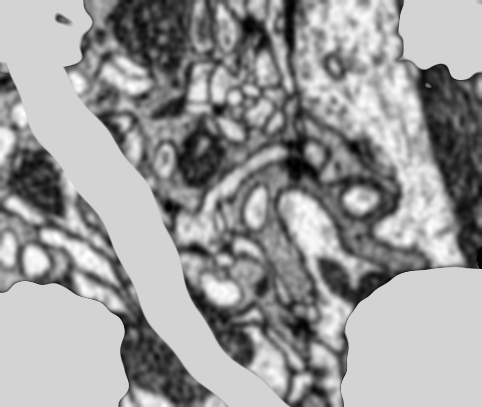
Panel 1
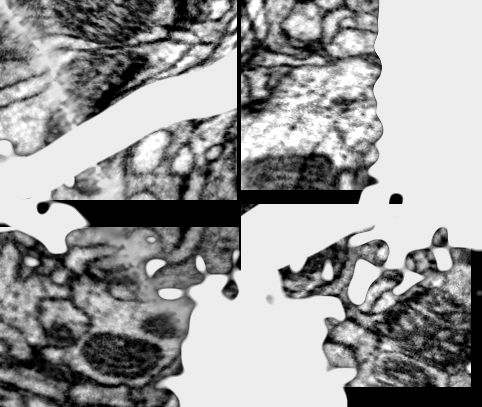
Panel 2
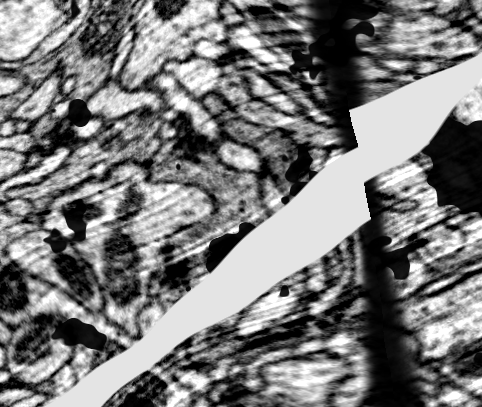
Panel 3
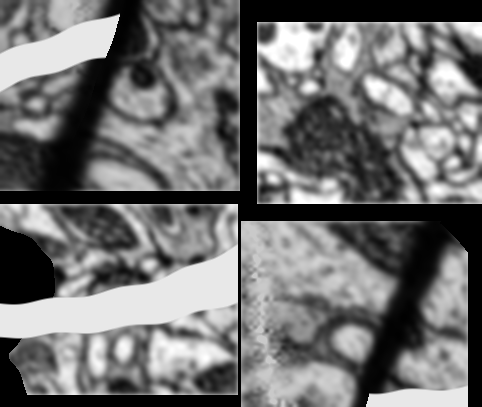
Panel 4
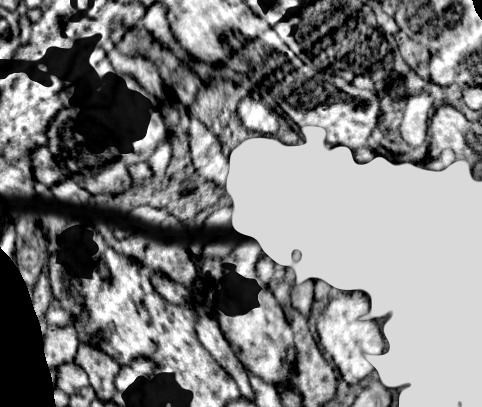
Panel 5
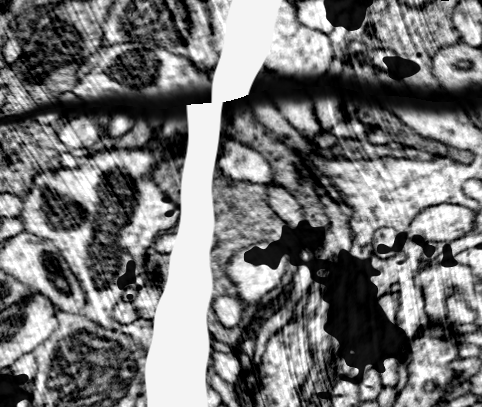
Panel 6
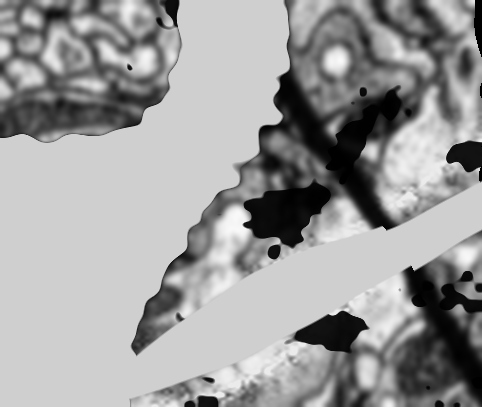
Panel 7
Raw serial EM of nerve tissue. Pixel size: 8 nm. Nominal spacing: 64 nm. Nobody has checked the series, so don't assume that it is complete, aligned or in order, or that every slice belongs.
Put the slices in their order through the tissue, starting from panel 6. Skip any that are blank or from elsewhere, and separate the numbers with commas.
6, 3, 7, 5, 4, 1, 2

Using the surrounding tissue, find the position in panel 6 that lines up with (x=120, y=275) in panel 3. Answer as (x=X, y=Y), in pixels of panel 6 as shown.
(x=99, y=281)

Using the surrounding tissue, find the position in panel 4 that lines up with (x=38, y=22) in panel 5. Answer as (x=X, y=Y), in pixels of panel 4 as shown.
(x=230, y=147)

